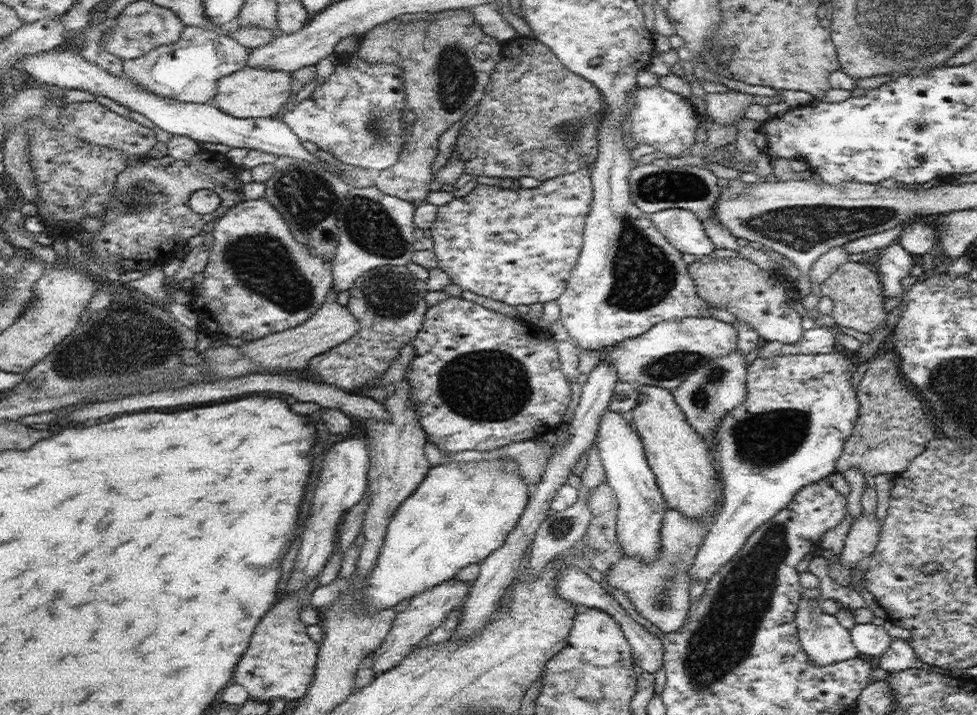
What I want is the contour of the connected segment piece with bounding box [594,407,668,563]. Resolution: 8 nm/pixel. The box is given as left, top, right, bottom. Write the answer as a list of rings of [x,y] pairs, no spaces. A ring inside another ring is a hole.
[[[608,407],[601,416],[595,444],[606,472],[606,483],[618,502],[616,540],[624,555],[636,557],[643,563],[658,558],[665,510],[668,509],[650,465],[646,460],[642,439],[628,416]]]

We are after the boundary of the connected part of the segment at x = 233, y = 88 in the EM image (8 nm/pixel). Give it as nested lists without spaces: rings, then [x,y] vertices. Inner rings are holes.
[[[247,65],[220,78],[217,95],[212,104],[235,118],[273,117],[279,110],[284,110],[285,104],[293,100],[290,94],[292,79],[289,72]]]

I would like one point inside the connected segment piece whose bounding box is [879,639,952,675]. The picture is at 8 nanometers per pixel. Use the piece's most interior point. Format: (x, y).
(899, 656)

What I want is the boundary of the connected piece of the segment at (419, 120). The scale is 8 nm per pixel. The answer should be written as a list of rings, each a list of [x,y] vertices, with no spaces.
[[[453,9],[438,13],[436,20],[432,21],[414,20],[409,23],[393,19],[378,25],[361,36],[361,44],[356,54],[370,64],[384,62],[402,69],[405,103],[416,115],[416,122],[407,132],[407,142],[402,146],[398,160],[391,167],[381,170],[374,184],[386,194],[397,196],[412,204],[426,201],[430,182],[435,179],[431,164],[438,154],[438,138],[453,124],[462,120],[472,106],[479,104],[485,86],[502,57],[501,43],[482,30],[470,9]]]

